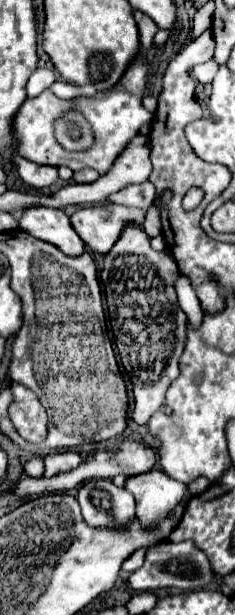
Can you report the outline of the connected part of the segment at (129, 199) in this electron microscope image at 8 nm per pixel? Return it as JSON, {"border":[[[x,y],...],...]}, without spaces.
{"border":[[[144,182],[144,184],[126,186],[124,190],[112,194],[110,202],[134,206],[134,208],[150,208],[154,202],[154,196],[156,196],[156,188],[150,182]]]}

